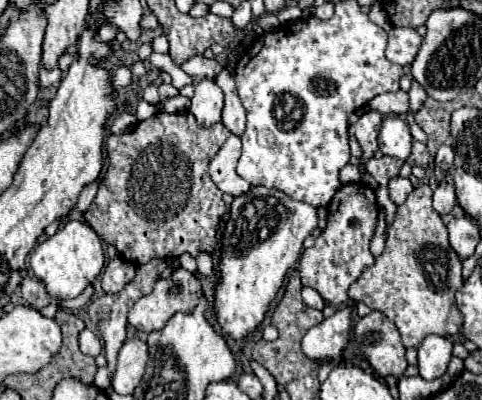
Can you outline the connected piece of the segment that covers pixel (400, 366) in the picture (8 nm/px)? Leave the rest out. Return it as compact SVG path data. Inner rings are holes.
M372 310L370 314L366 314L364 318L360 318L354 326L354 342L358 342L358 348L362 350L362 354L368 358L368 362L372 364L372 368L380 374L380 376L396 376L400 378L408 366L406 362L406 348L400 342L400 332L396 328L394 322L390 322L386 316L382 316L382 312Z

